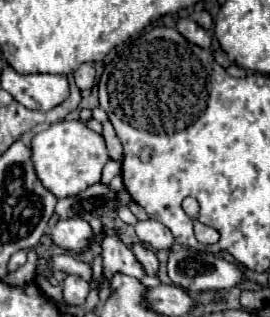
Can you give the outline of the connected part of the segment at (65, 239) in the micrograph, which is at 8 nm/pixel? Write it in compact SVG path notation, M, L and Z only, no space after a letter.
M65 219L65 221L57 221L57 225L51 229L51 237L55 245L67 251L81 249L91 241L93 229L85 219Z

